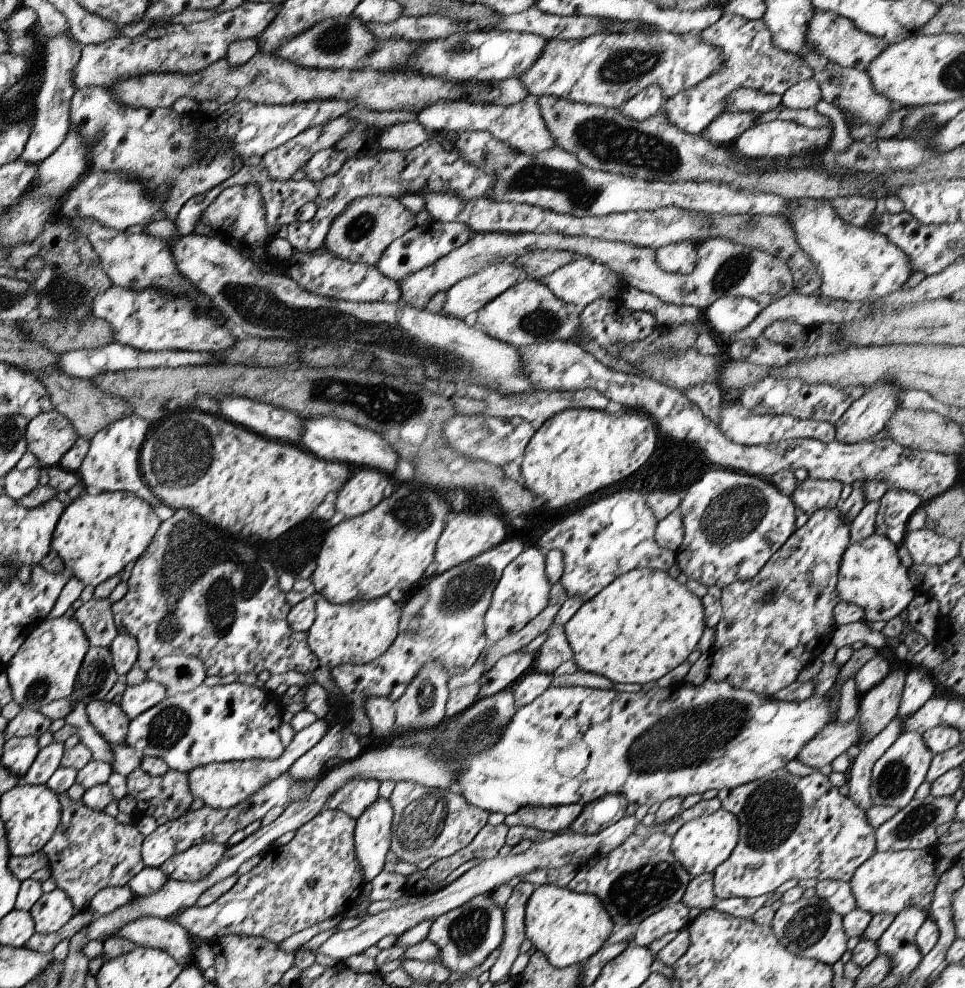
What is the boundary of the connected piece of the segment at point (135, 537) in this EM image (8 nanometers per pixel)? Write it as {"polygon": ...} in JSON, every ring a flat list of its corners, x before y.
{"polygon":[[104,491,102,494,83,494,67,506,61,514,55,527,51,547,58,553,65,568,72,570,74,577,78,578,84,586,98,586,101,582,121,574,132,560,137,561,146,548,152,544,162,520,156,516,154,508,131,492]]}

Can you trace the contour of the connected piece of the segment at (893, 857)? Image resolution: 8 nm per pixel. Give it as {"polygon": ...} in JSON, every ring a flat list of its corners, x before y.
{"polygon":[[904,849,901,851,887,850,874,853,850,880,852,894,856,906,872,916,880,913,900,914,908,906,916,906,928,915,936,884,942,874,936,876,936,863,940,856,929,849]]}

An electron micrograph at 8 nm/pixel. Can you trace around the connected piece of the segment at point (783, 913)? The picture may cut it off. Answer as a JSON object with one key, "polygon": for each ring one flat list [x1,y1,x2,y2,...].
{"polygon":[[814,895,800,898,796,902,782,905,776,911,771,922,772,932,784,943,784,948,792,954,816,959,832,966,846,952,848,936,843,925,843,916,834,912,830,904]]}

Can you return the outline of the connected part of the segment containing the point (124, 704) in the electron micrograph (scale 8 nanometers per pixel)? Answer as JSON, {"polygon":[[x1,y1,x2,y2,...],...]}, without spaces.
{"polygon":[[146,679,138,686,127,686,119,703,128,720,134,720,149,708,167,697,166,688,158,682]]}

